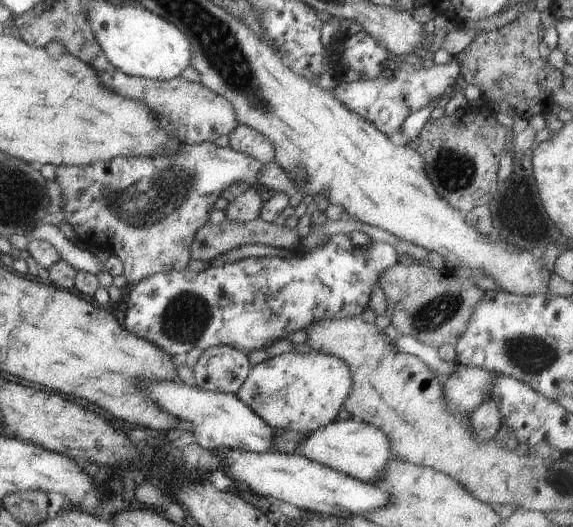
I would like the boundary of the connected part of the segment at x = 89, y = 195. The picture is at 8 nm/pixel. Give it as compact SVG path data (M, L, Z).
M214 142L180 144L180 149L172 155L164 151L162 155L150 157L116 157L108 163L88 163L88 165L58 165L55 179L62 194L62 211L68 224L74 229L78 243L87 249L98 246L100 240L112 245L112 251L123 263L123 275L128 286L158 272L182 271L190 263L190 246L194 235L209 222L214 202L223 197L223 191L232 184L245 182L256 186L264 164L250 155L234 151L231 147L218 147Z

